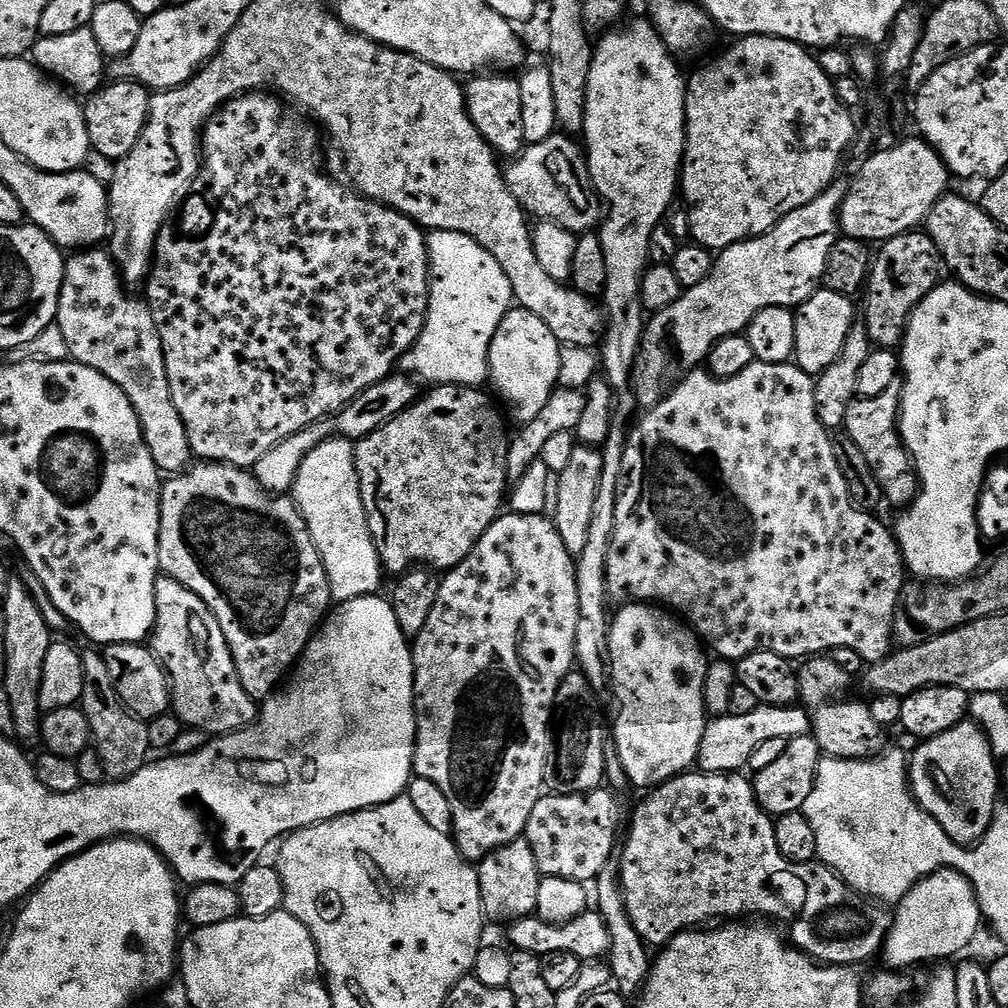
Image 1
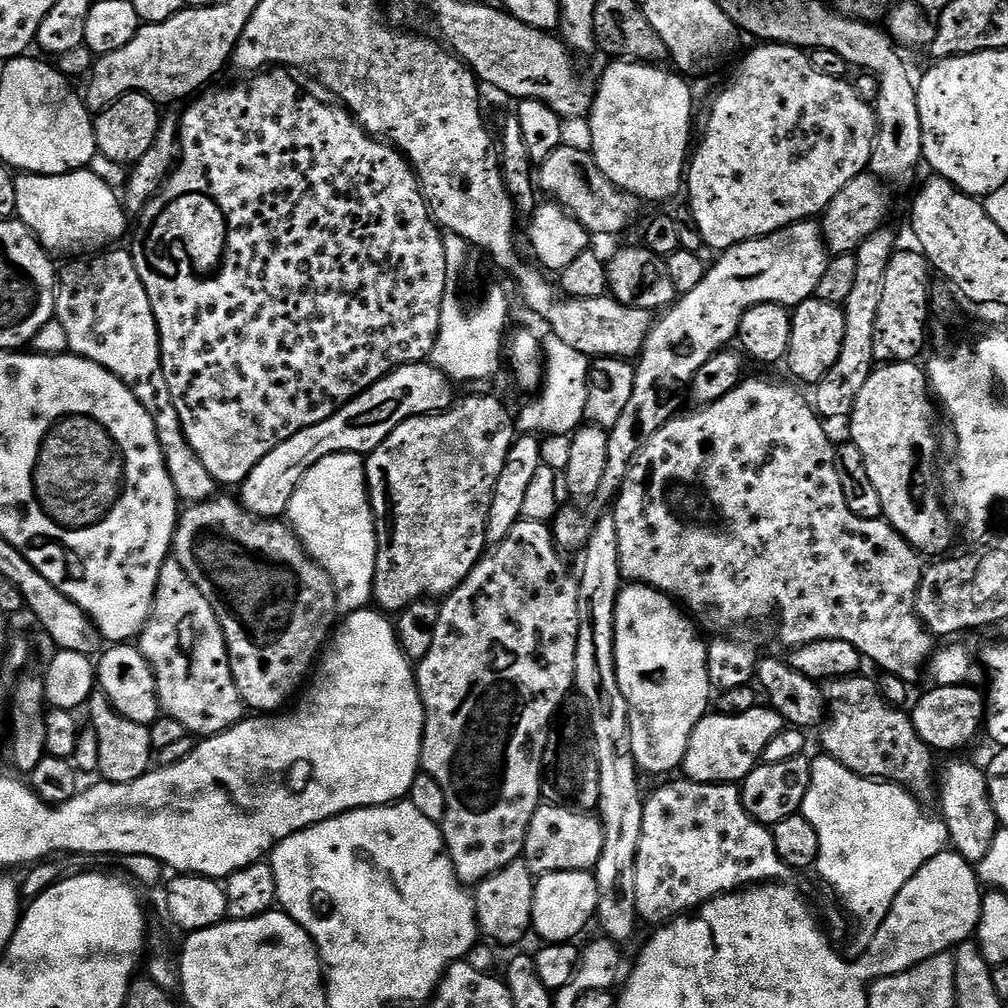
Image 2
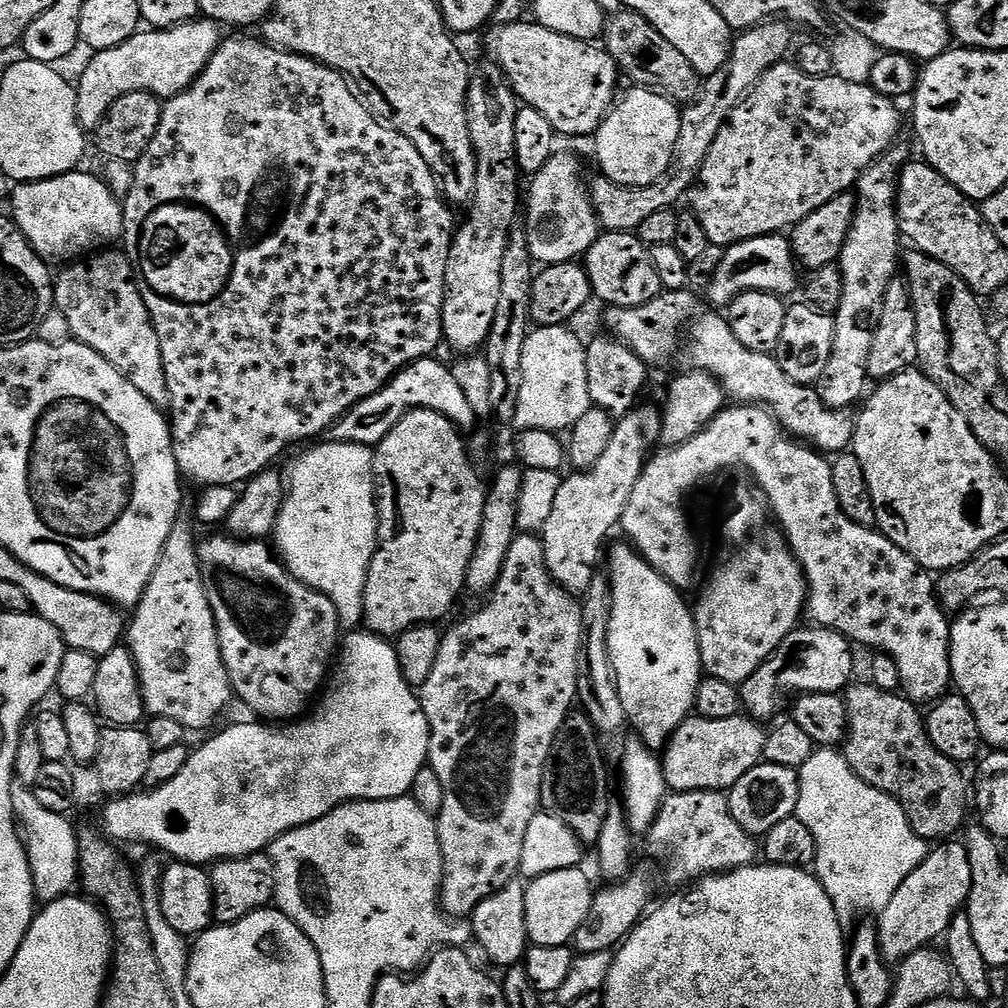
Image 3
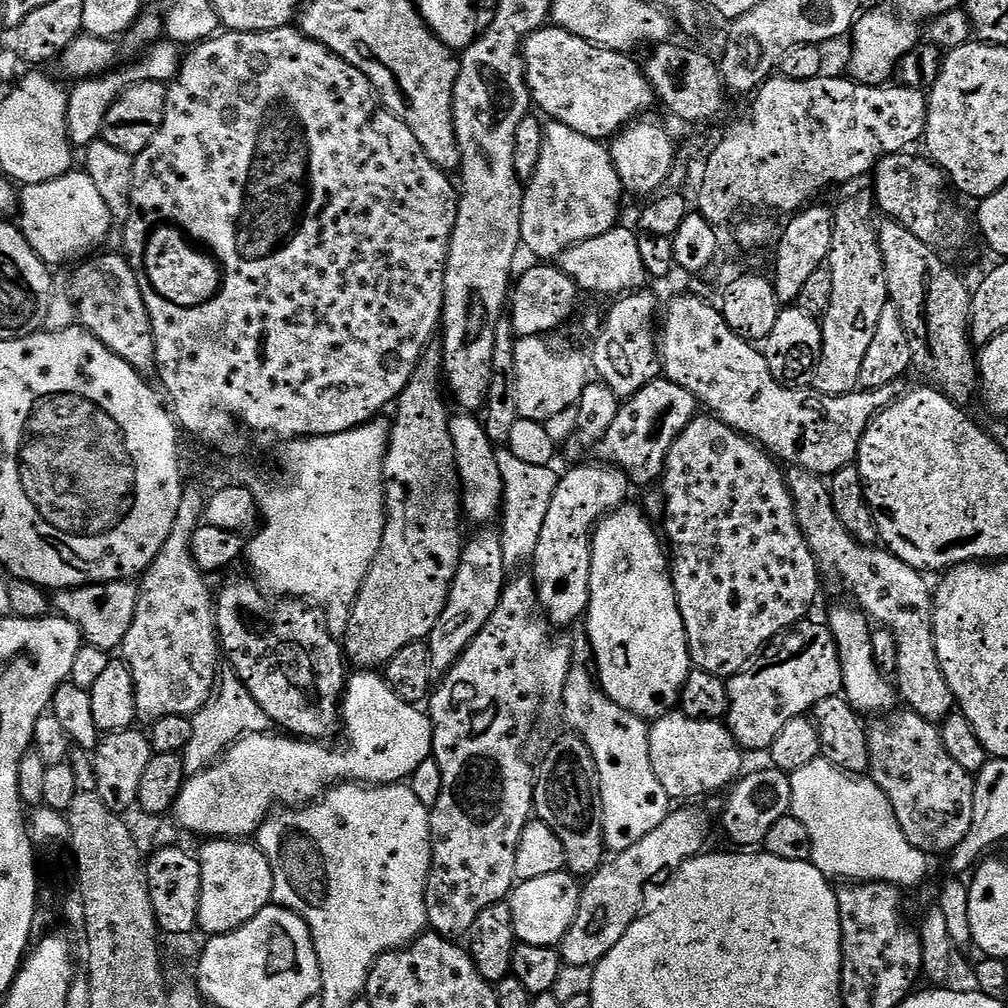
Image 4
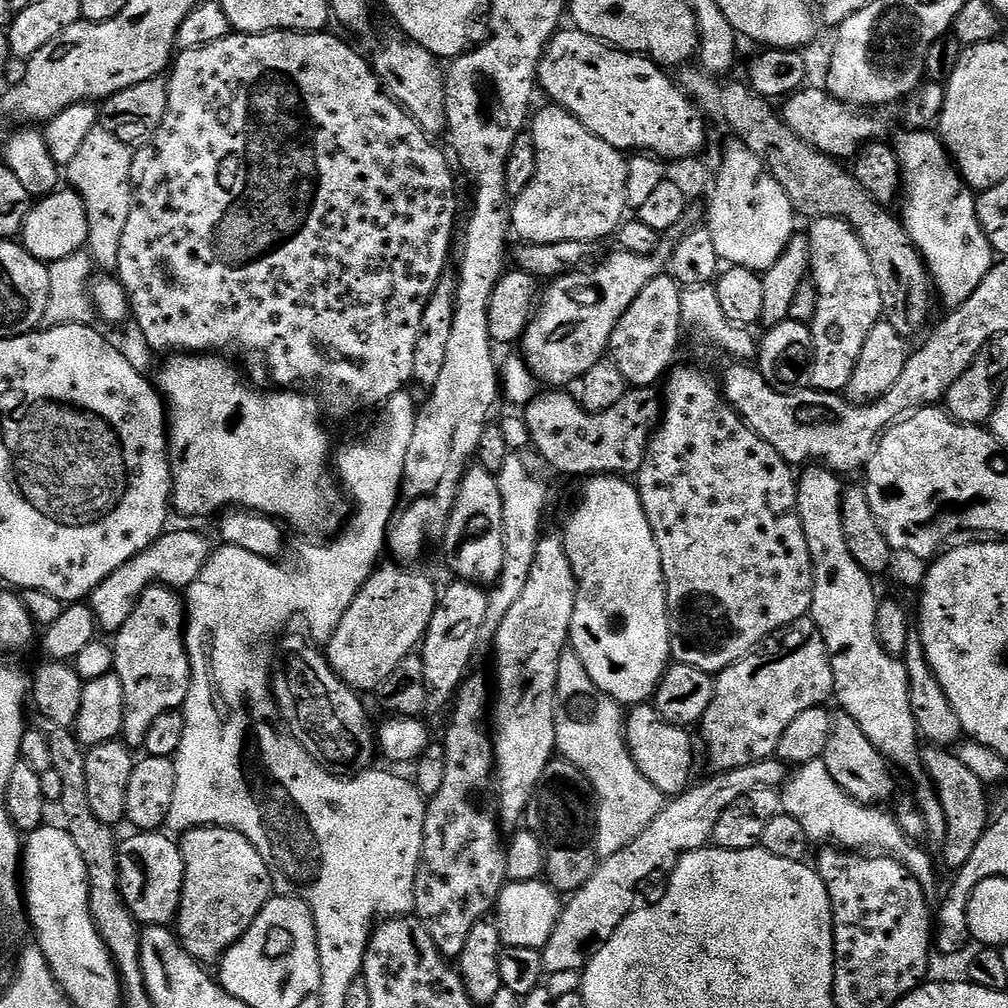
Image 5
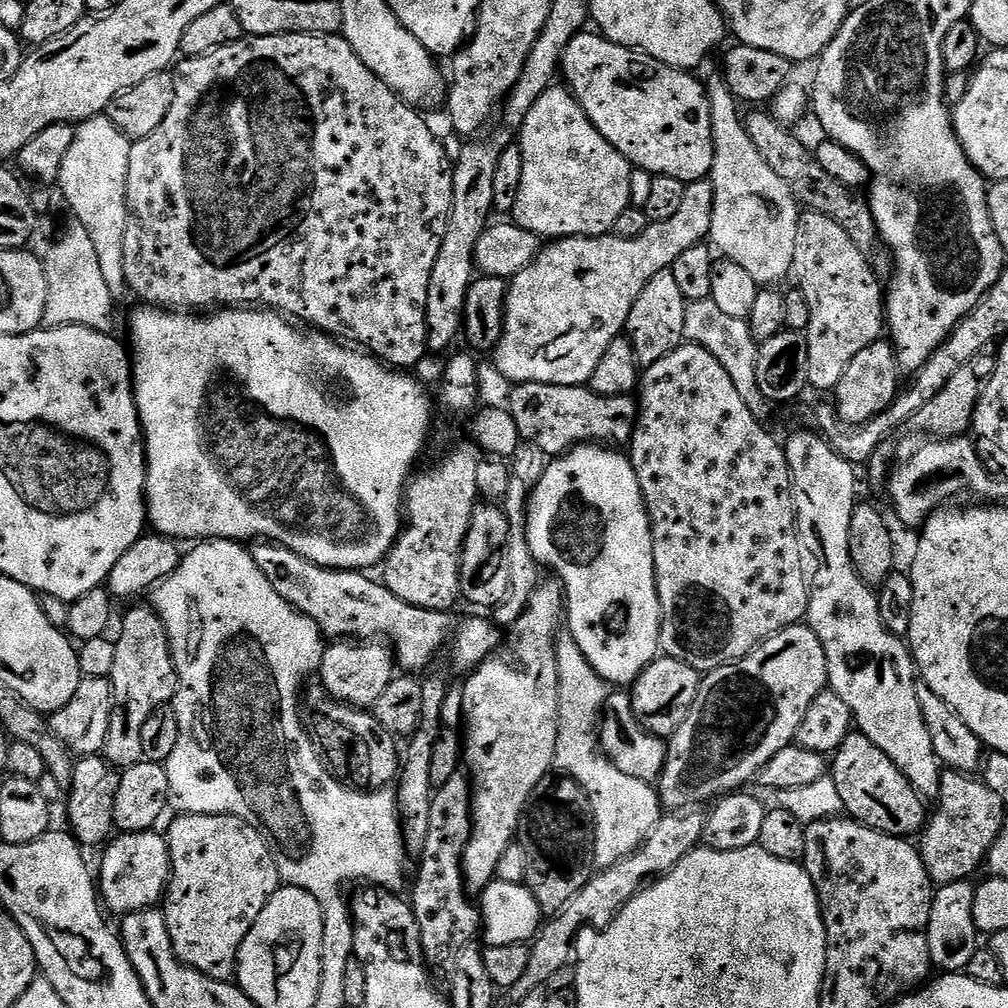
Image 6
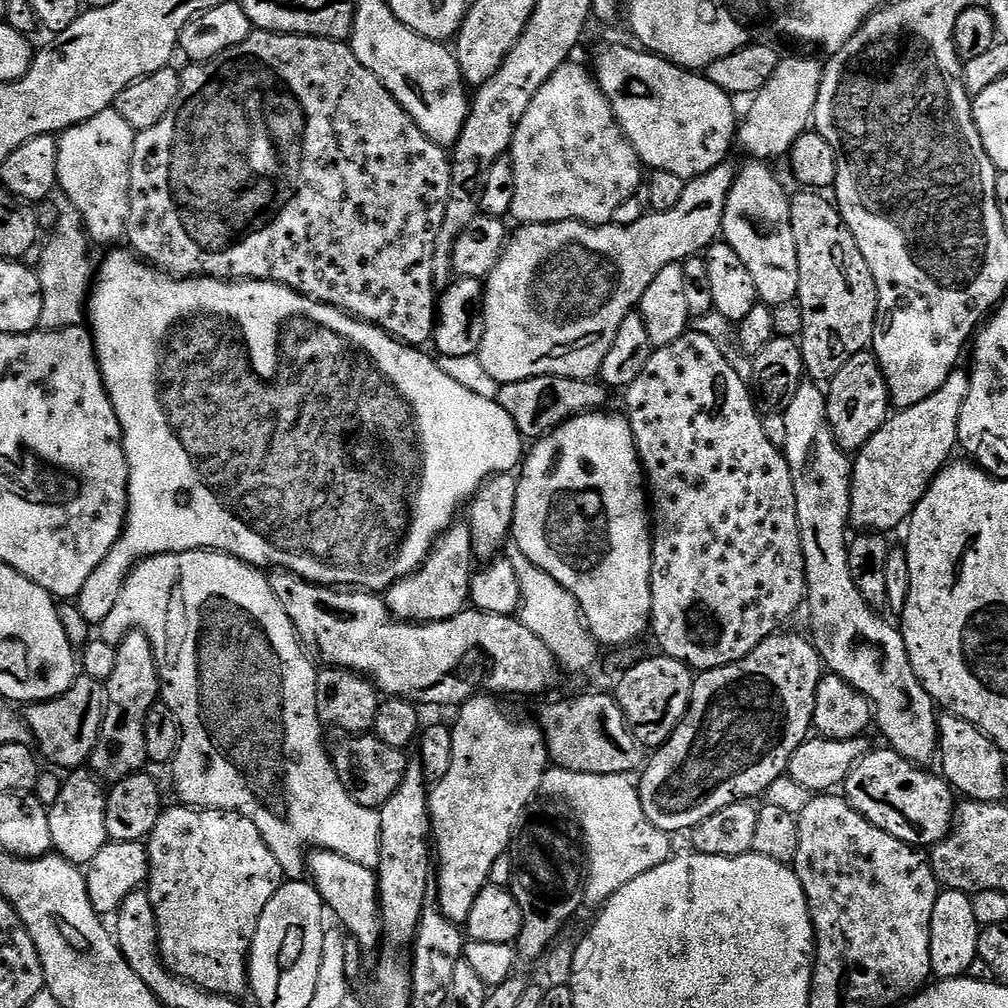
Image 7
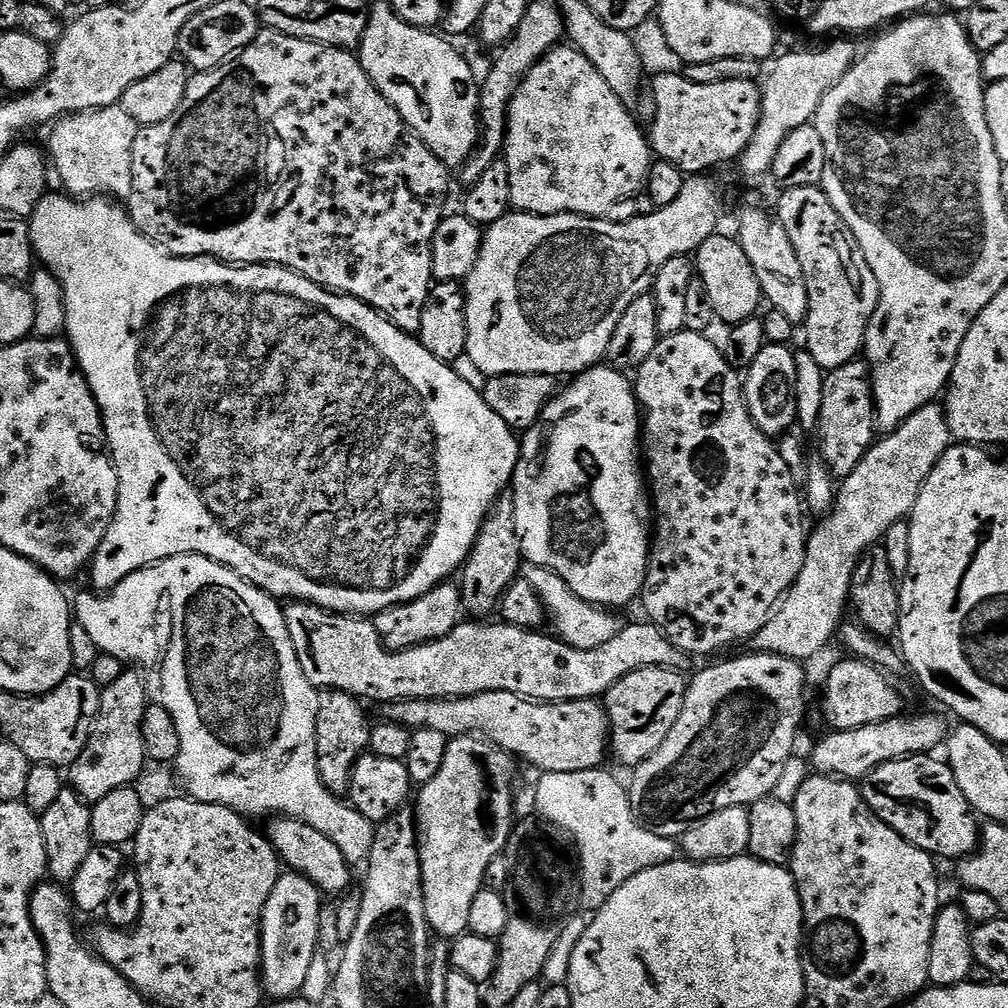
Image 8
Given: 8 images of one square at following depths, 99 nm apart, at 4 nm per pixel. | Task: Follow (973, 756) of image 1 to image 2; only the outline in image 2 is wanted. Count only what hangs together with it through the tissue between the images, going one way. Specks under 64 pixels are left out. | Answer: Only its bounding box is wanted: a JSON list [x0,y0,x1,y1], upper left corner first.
[938,758,998,862]

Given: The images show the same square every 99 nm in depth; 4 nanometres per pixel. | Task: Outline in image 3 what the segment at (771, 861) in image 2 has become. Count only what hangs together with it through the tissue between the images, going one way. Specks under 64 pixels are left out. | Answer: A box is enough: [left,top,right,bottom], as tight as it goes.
[646,790,758,886]

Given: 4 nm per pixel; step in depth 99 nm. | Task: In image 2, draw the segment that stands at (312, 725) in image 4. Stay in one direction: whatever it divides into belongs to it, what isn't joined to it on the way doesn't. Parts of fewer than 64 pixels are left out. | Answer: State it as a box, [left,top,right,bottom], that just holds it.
[172,494,338,714]

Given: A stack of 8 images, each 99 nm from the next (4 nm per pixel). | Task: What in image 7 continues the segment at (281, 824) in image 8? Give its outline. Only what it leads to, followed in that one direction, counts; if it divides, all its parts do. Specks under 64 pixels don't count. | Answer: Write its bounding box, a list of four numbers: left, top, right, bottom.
[306,848,382,950]

